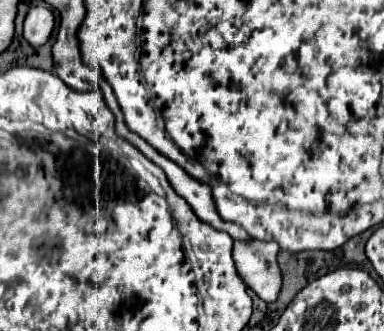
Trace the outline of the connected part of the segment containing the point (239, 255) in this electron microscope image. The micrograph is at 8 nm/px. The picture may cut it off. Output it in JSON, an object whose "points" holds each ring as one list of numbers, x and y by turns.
{"points":[[253,239,251,245,239,245,235,241,233,259,237,271,245,279,245,283,257,293,257,297,265,303,273,303,279,297,281,289,281,271,277,267,279,245,265,243]]}

